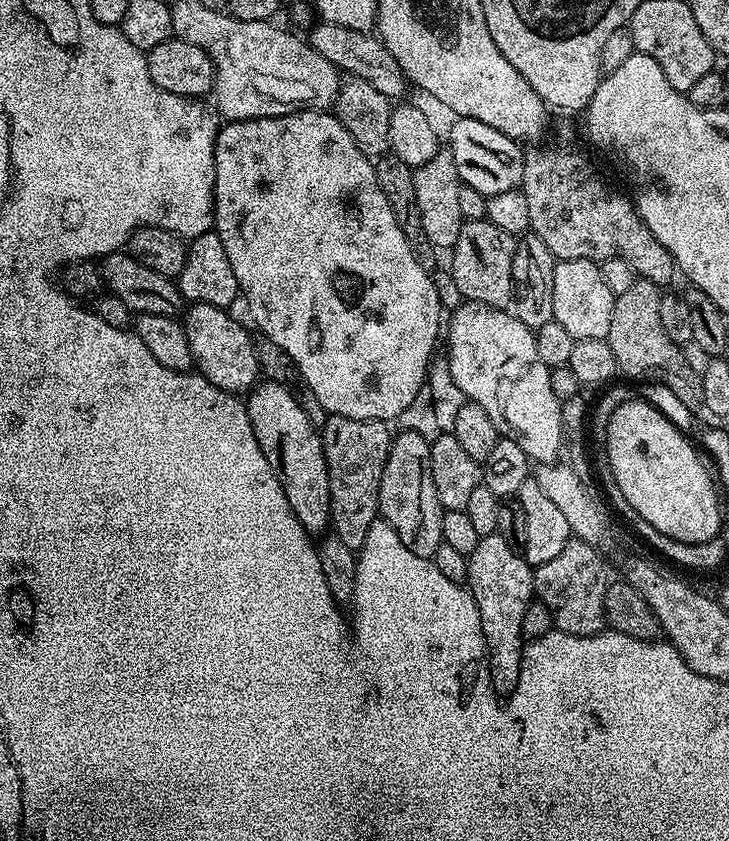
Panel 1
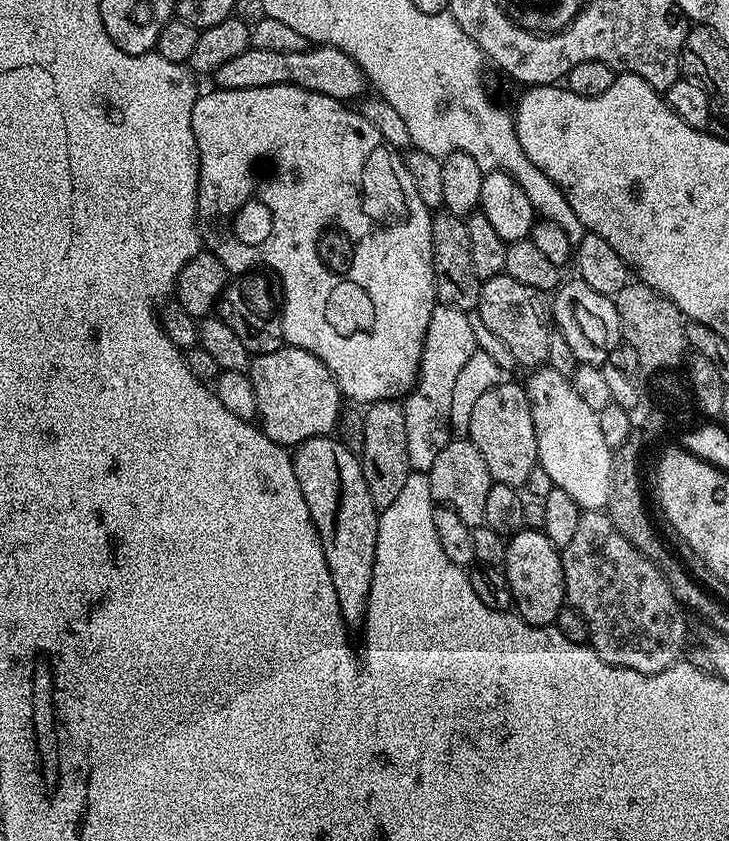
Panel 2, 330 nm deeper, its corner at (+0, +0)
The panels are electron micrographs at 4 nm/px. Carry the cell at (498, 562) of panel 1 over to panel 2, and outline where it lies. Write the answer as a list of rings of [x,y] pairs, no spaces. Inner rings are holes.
[[[524,528],[515,532],[508,540],[503,569],[510,582],[515,611],[528,624],[539,628],[555,625],[560,609],[565,607],[564,575],[560,554],[561,549],[556,548],[554,542],[550,542],[548,535],[535,528]]]

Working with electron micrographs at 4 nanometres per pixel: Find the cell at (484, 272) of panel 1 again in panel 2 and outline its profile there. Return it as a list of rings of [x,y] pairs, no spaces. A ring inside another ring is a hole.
[[[503,274],[492,276],[480,285],[479,312],[485,330],[494,339],[501,340],[505,350],[518,363],[525,364],[528,370],[535,370],[547,361],[553,329],[545,297],[538,290],[522,286],[522,282],[514,282],[514,278]]]

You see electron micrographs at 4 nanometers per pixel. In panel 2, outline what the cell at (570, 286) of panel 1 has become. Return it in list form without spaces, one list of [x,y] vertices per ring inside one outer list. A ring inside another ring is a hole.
[[[572,278],[569,284],[568,281],[561,283],[556,289],[550,300],[550,316],[555,331],[566,338],[566,343],[570,350],[574,350],[574,358],[579,363],[603,365],[608,355],[621,343],[615,299],[598,294],[598,290],[590,290],[590,286],[586,286],[586,282],[579,278]]]

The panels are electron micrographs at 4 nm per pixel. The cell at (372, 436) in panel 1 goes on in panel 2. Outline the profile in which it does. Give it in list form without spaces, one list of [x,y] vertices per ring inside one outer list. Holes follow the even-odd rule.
[[[379,400],[363,409],[366,426],[366,442],[358,453],[360,465],[366,478],[366,486],[370,486],[370,498],[374,498],[377,510],[383,510],[402,494],[402,486],[406,486],[406,478],[410,471],[406,454],[406,414],[400,400]]]

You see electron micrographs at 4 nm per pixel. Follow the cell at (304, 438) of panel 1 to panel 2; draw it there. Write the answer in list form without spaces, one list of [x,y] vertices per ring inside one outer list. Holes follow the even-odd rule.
[[[315,436],[295,445],[291,458],[292,475],[298,486],[302,486],[302,498],[306,498],[310,518],[320,535],[326,566],[334,582],[334,594],[338,594],[340,613],[345,624],[363,625],[372,589],[380,517],[374,498],[370,498],[370,486],[366,486],[360,457],[346,450],[339,439]]]

